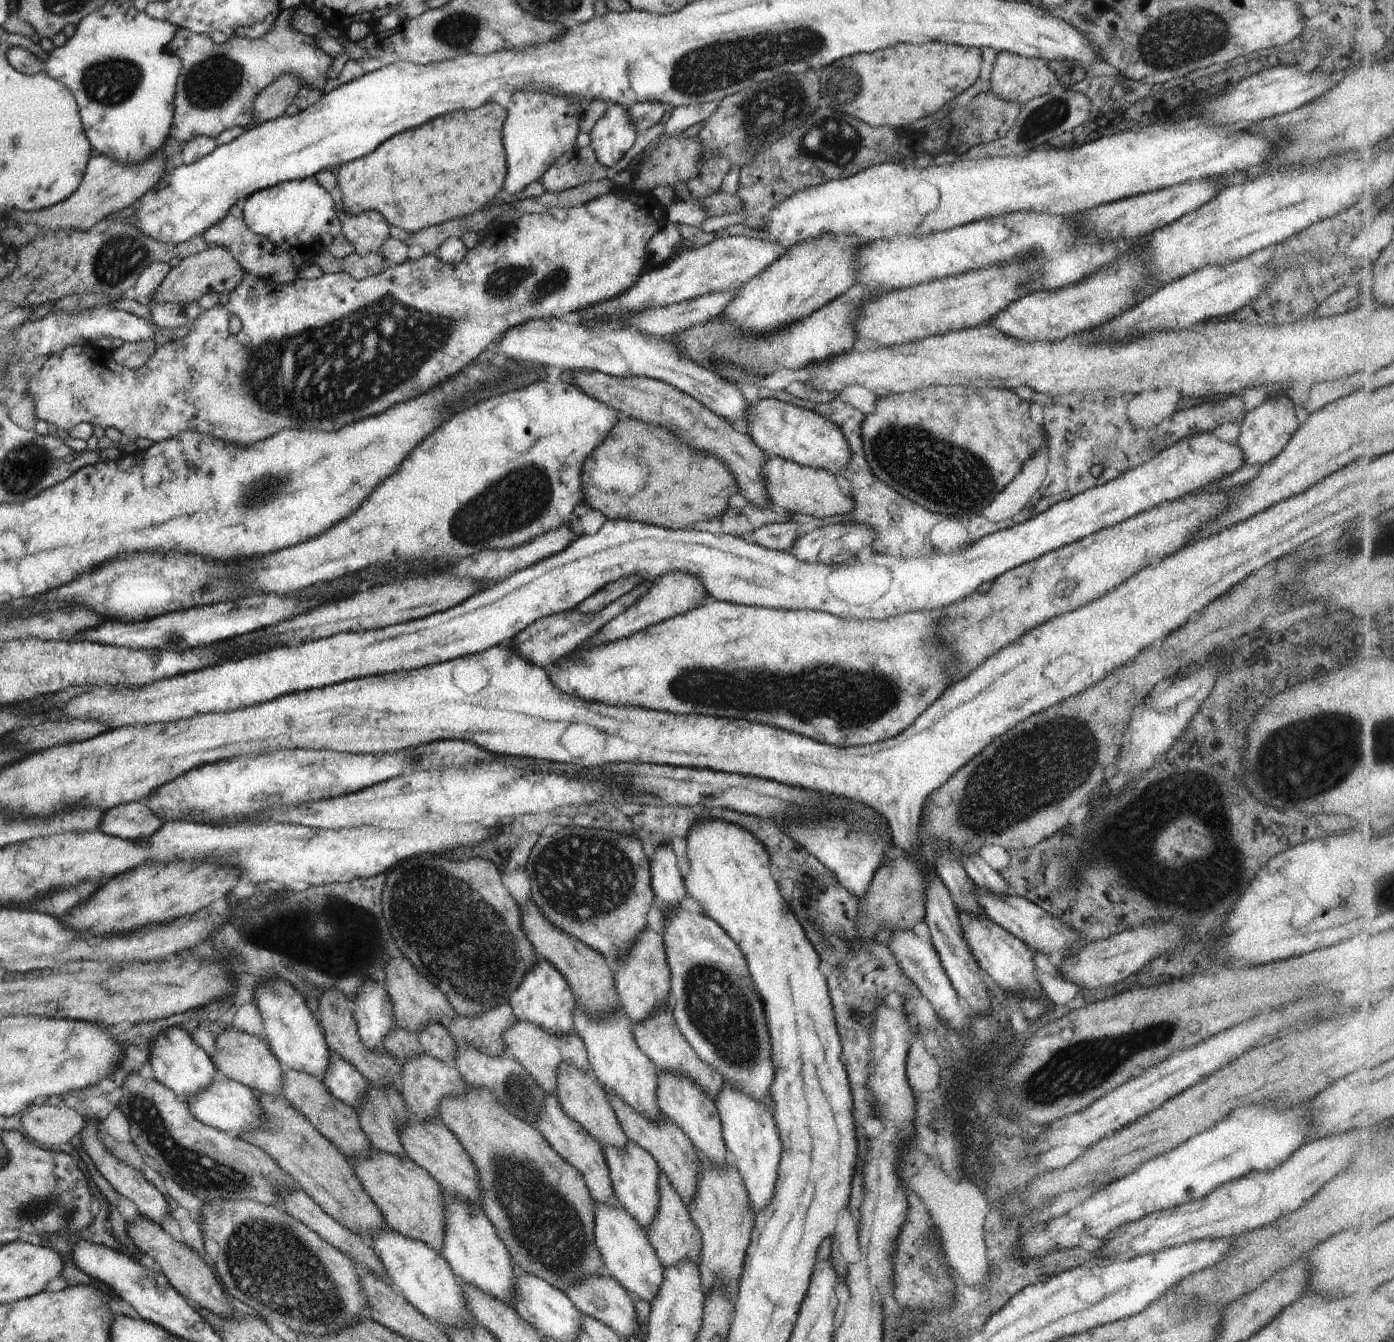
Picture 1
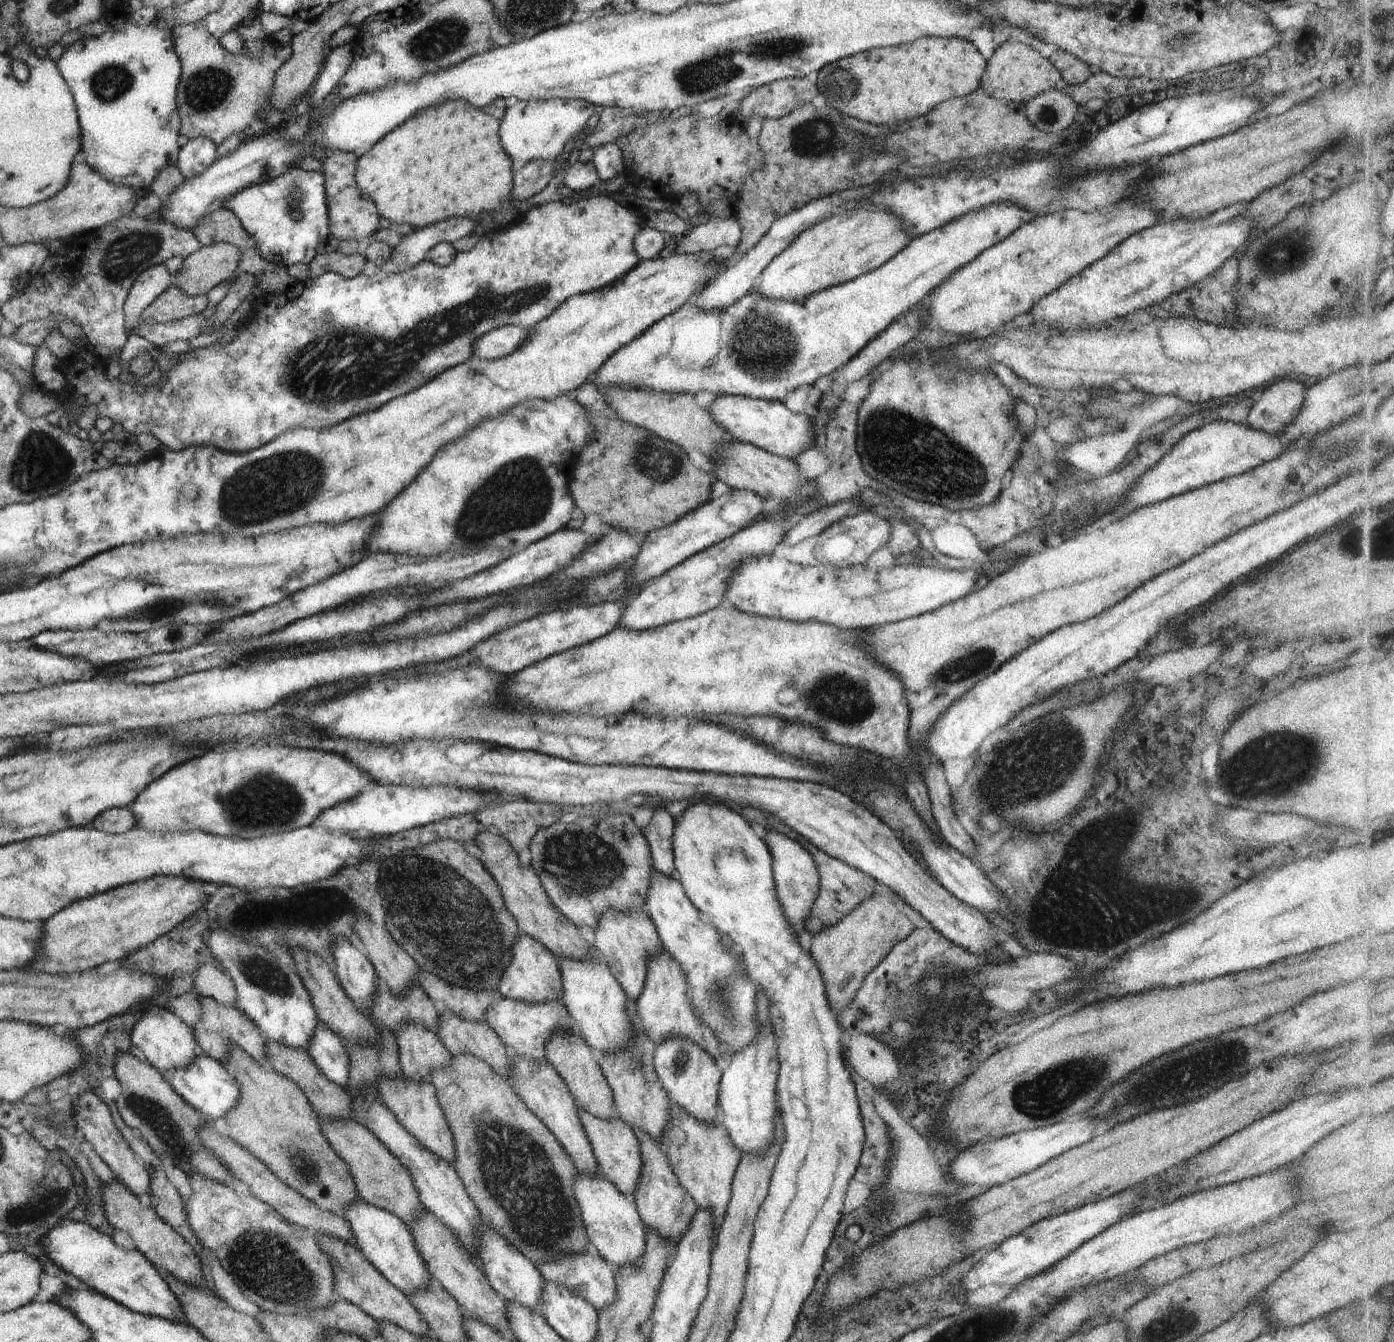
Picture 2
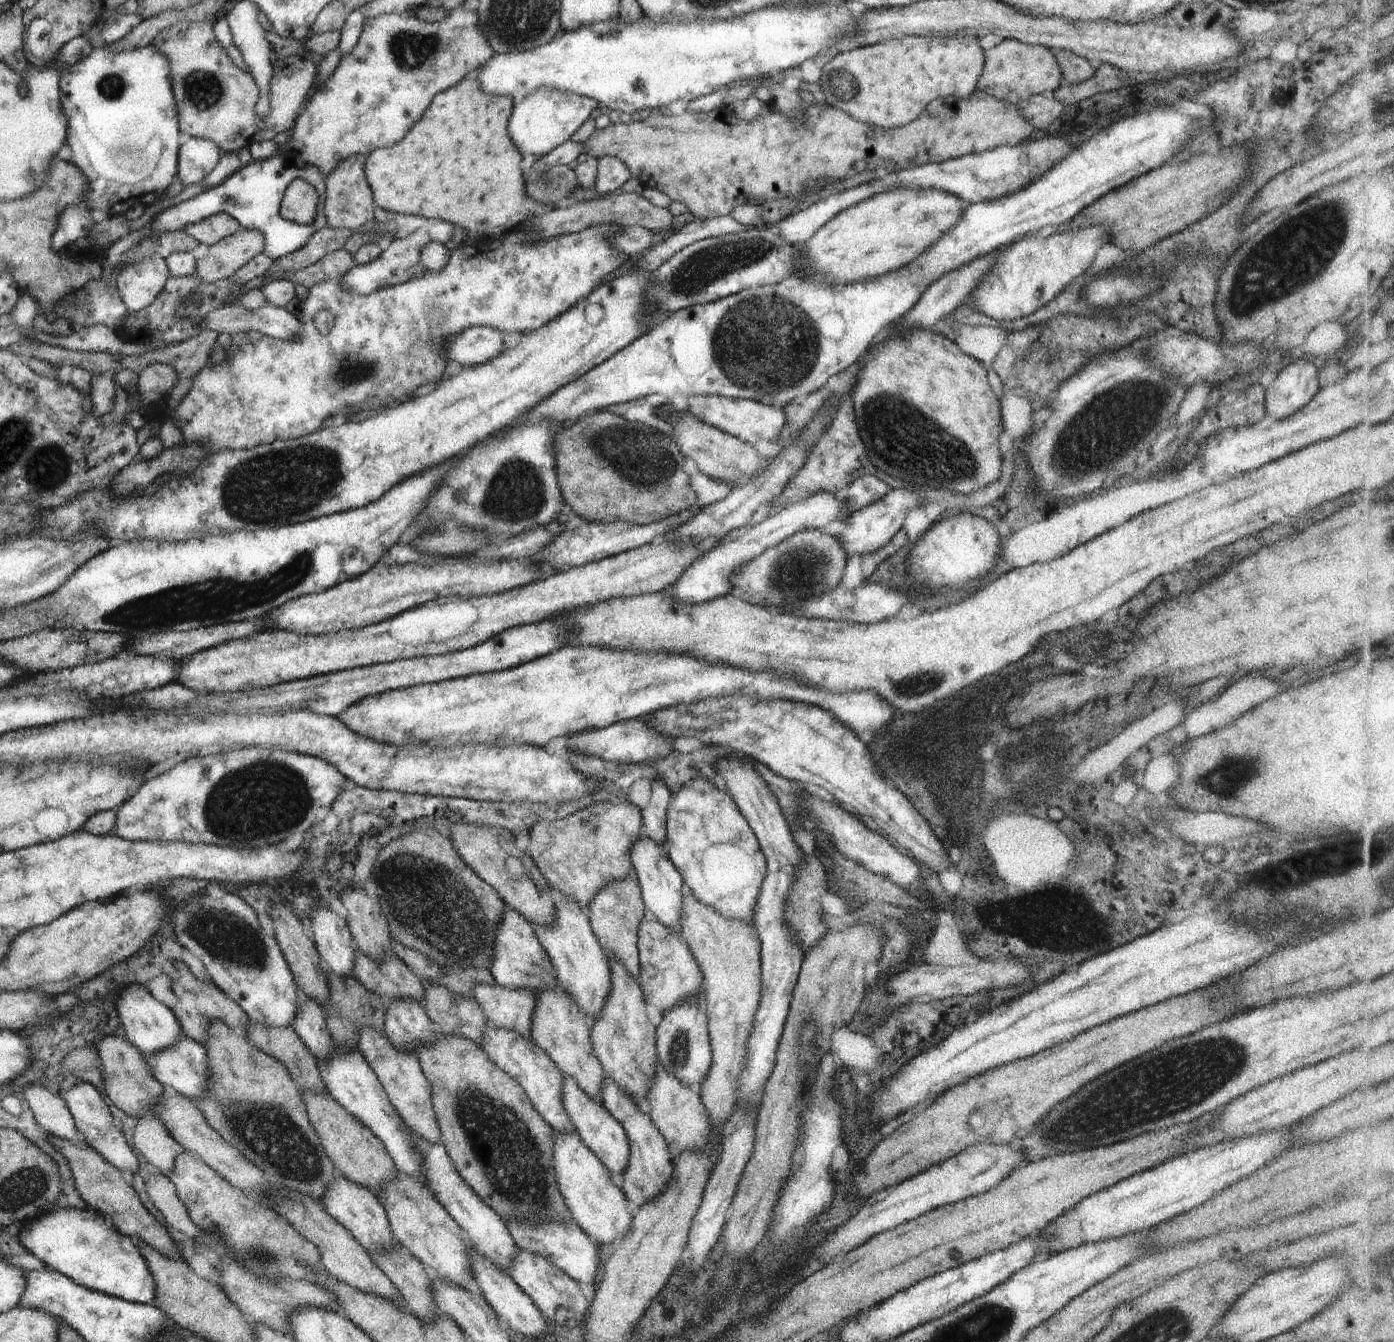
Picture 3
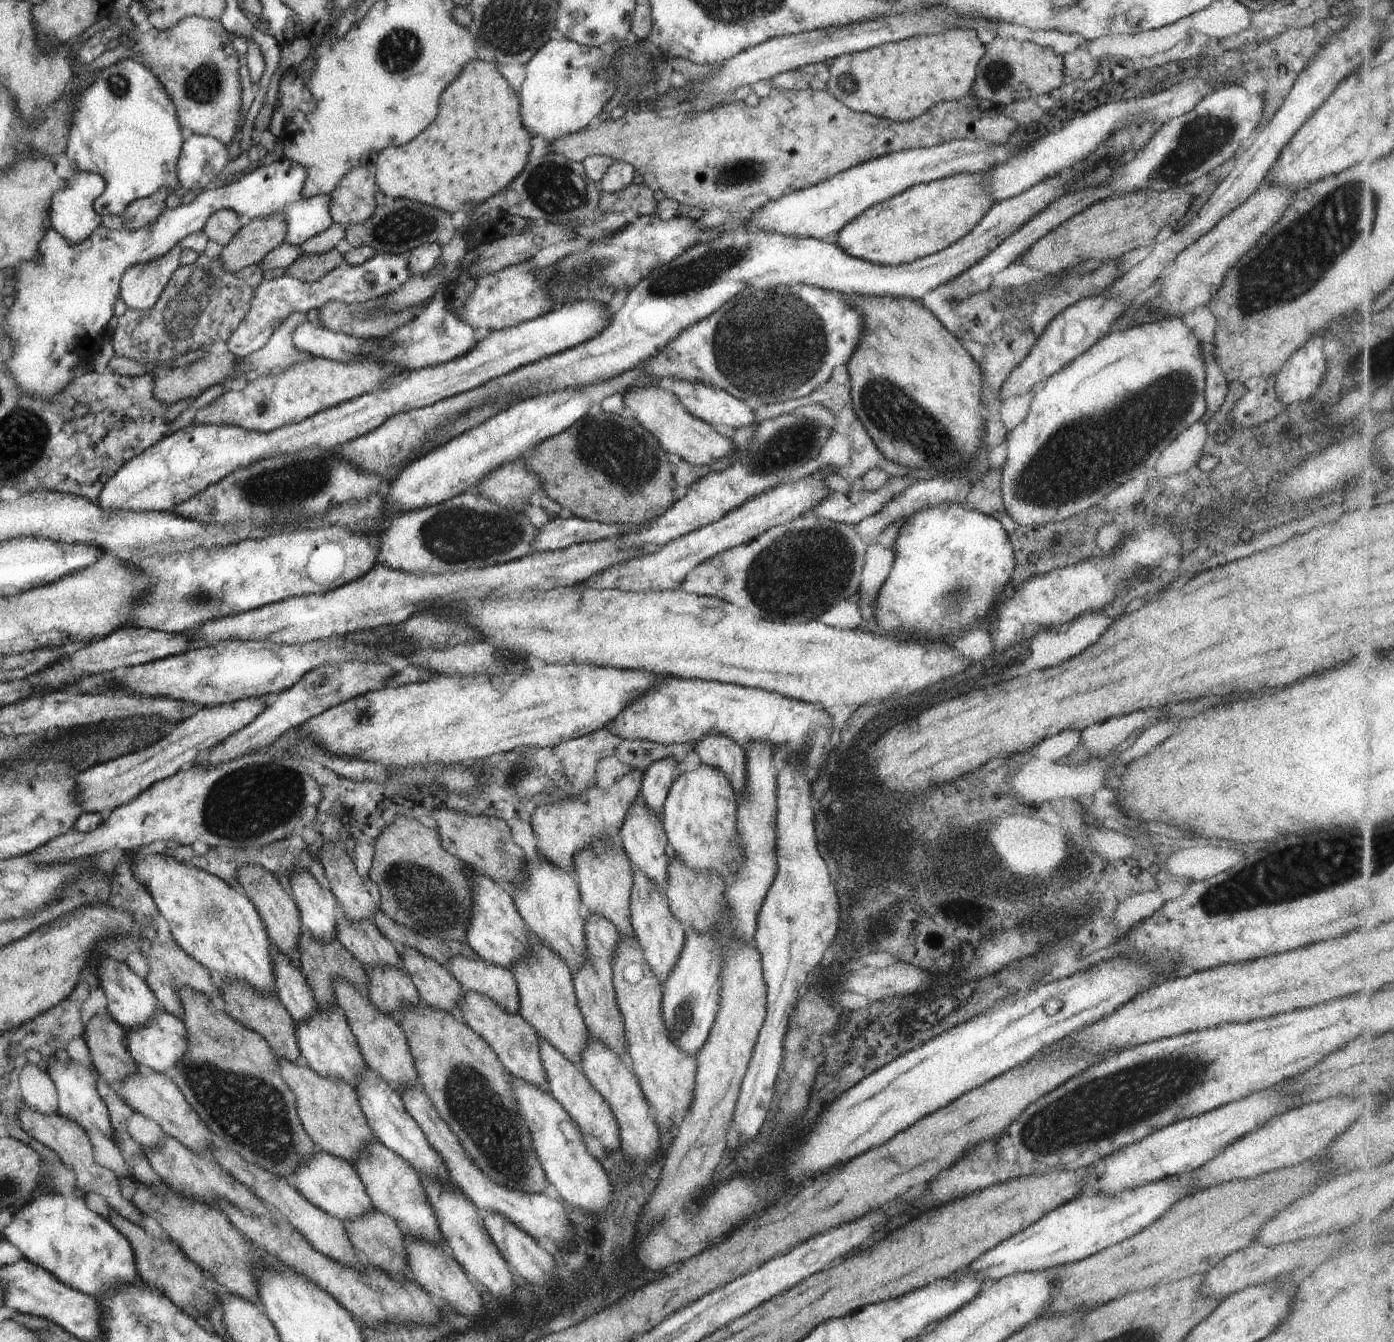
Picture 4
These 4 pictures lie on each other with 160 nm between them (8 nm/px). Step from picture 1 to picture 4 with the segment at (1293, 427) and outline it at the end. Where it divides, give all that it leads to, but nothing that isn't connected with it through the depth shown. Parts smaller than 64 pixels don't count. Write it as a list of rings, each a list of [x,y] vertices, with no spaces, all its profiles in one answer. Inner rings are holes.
[[[1310,335],[1304,346],[1275,374],[1275,391],[1280,402],[1294,407],[1310,398],[1321,384],[1327,368],[1321,336]]]

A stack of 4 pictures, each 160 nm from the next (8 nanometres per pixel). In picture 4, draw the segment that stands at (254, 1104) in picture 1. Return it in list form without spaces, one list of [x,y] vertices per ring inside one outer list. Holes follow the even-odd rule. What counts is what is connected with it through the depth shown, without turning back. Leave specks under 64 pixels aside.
[[[156,1011],[145,1025],[125,1030],[125,1045],[142,1069],[168,1075],[187,1049],[187,1030],[183,1022],[166,1011]]]

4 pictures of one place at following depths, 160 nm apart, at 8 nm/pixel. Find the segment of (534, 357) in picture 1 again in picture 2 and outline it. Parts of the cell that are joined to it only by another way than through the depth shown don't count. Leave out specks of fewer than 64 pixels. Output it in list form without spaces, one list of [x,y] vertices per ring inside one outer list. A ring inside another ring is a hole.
[[[507,325],[486,332],[474,340],[474,346],[471,346],[472,356],[482,360],[506,358],[526,340],[528,331],[522,326]]]

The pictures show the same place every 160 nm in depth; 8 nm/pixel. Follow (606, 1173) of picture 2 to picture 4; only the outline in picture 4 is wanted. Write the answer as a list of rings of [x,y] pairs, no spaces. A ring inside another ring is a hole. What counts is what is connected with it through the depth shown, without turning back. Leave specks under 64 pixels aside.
[[[539,1038],[539,1053],[545,1070],[547,1090],[560,1106],[576,1121],[582,1133],[596,1136],[607,1151],[616,1151],[621,1144],[617,1120],[609,1104],[598,1094],[580,1068],[576,1068],[556,1047],[545,1038]]]

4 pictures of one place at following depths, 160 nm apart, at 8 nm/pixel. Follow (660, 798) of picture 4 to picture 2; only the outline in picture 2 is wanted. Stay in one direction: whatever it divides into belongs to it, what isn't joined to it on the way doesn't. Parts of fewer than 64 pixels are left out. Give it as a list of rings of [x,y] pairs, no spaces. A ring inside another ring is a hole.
[[[655,808],[652,821],[646,826],[645,833],[653,869],[662,874],[668,874],[670,878],[676,875],[673,854],[675,826],[672,816],[664,808]]]

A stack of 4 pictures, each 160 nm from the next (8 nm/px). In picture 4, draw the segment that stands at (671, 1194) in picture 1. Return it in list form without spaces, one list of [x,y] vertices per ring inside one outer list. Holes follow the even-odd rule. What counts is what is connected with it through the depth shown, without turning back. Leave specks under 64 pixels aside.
[[[588,1037],[585,1049],[581,1052],[581,1071],[598,1091],[598,1094],[609,1104],[617,1120],[621,1149],[630,1164],[636,1169],[641,1169],[642,1164],[649,1163],[660,1152],[660,1128],[648,1114],[647,1098],[641,1091],[639,1082],[630,1065],[621,1059],[616,1051],[607,1047],[600,1039]]]

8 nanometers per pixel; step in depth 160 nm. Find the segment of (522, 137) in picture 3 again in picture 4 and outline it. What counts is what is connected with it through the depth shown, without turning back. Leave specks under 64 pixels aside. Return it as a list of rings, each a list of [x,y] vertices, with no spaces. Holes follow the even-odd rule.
[[[550,39],[544,46],[541,46],[540,50],[536,51],[525,67],[526,77],[522,80],[519,94],[519,113],[528,132],[544,137],[545,141],[550,144],[564,135],[592,126],[617,89],[617,86],[609,81],[610,71],[613,70],[613,58],[609,51],[606,48],[581,45],[570,39]]]

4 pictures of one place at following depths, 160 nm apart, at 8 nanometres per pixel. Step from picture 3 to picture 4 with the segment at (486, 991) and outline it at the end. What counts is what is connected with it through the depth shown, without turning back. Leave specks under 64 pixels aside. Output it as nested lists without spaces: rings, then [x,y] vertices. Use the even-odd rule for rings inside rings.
[[[454,955],[447,962],[447,970],[464,991],[484,994],[510,1014],[518,1013],[519,994],[510,969],[486,962],[480,957]]]

